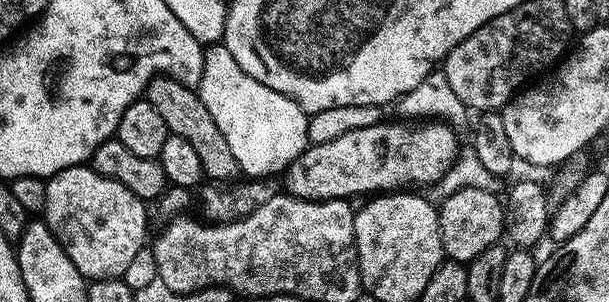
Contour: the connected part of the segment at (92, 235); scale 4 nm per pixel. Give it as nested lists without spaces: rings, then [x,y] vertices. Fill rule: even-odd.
[[[81,164],[71,166],[49,177],[44,183],[46,198],[42,211],[42,221],[45,222],[62,248],[66,256],[74,262],[74,268],[86,280],[97,278],[123,278],[126,268],[145,247],[144,236],[148,222],[148,210],[145,199],[134,196],[126,184],[118,184],[118,180],[110,180],[102,176],[91,165]]]

